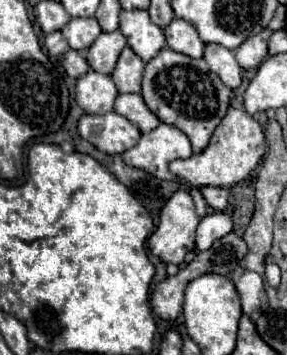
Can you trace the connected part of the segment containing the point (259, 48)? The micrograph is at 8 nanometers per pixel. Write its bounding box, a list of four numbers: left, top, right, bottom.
[235,29,271,69]

